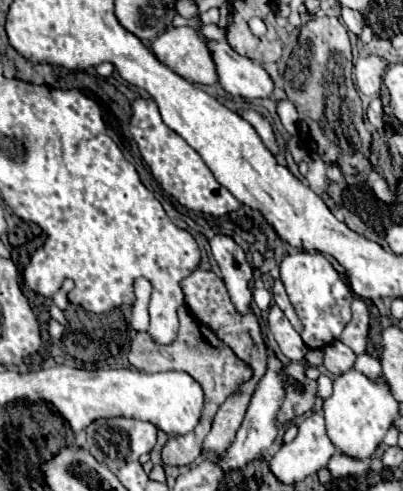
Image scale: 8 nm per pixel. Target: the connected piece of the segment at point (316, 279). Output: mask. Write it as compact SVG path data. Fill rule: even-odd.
M297 252L285 256L281 262L281 282L285 284L287 296L303 324L303 332L301 332L303 342L309 348L325 348L327 344L335 342L343 332L345 324L351 320L353 294L347 288L347 284L339 278L331 262L319 252L315 254Z

